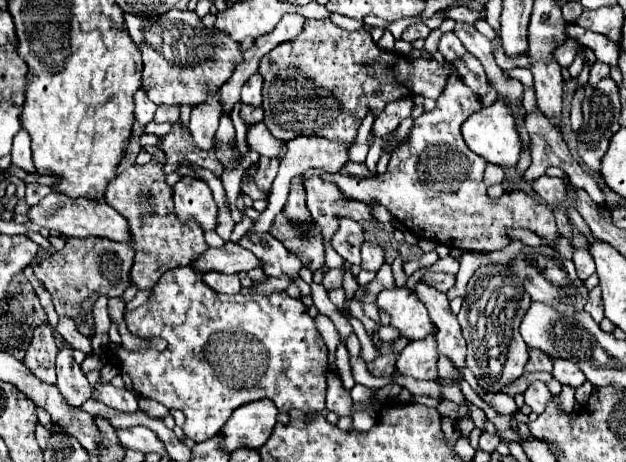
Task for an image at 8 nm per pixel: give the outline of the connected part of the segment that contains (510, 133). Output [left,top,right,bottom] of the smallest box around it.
[462,100,522,168]

